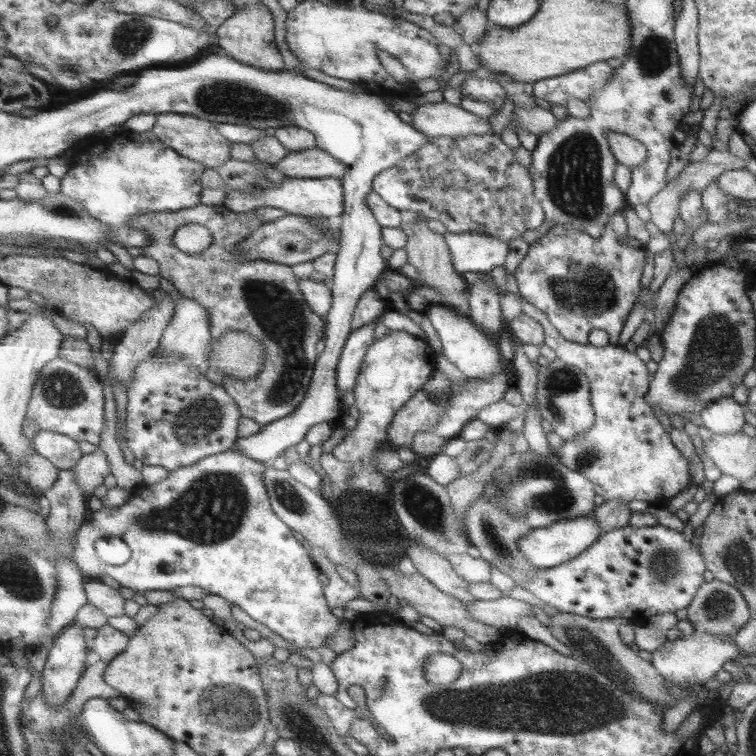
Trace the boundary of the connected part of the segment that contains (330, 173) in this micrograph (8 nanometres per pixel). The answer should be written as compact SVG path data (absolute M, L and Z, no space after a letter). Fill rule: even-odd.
M319 146L301 152L290 151L287 157L272 167L280 170L287 177L295 178L333 177L343 180L346 173L343 162L333 158Z

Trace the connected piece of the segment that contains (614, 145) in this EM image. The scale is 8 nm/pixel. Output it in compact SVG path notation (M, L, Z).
M607 131L607 144L616 162L630 169L647 159L645 146L626 134Z

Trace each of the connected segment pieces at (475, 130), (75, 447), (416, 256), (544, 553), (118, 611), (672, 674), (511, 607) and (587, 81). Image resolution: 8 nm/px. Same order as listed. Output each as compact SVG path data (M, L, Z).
M446 101L424 103L412 115L413 125L429 137L465 137L491 132L488 119Z
M41 430L33 443L36 452L61 471L74 470L85 456L78 441L57 432Z
M403 211L403 222L401 229L409 235L409 242L405 246L407 252L407 262L417 271L420 281L417 285L426 286L437 290L443 299L436 304L447 306L457 310L463 316L471 315L471 303L469 303L469 284L470 282L456 269L451 248L443 234L437 234L429 228L429 220L421 217L413 211Z
M589 512L587 516L565 518L565 520L551 524L551 526L533 529L517 542L517 547L531 566L539 569L551 568L567 562L570 558L578 556L583 550L589 548L597 540L598 534L601 534L598 529L599 526L593 518L593 512Z
M87 578L85 583L89 602L95 604L107 616L123 616L127 598L121 594L120 589L112 588L104 584L99 578Z
M691 633L688 637L674 637L666 640L657 650L651 651L650 663L667 684L686 686L703 685L721 670L723 662L739 658L739 647L733 638L717 637L707 633Z
M501 594L495 600L477 600L466 605L471 616L481 624L496 627L498 630L515 628L519 617L533 616L531 606Z
M593 62L562 76L543 78L533 83L532 96L562 106L569 97L587 102L591 91L601 89L609 80L612 70L605 62Z

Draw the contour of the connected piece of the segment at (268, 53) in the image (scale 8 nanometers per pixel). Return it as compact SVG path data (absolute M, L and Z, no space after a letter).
M251 1L247 6L236 9L236 13L219 26L217 36L217 49L226 55L256 68L270 72L283 72L285 60L275 44L275 20L271 10L265 4Z

